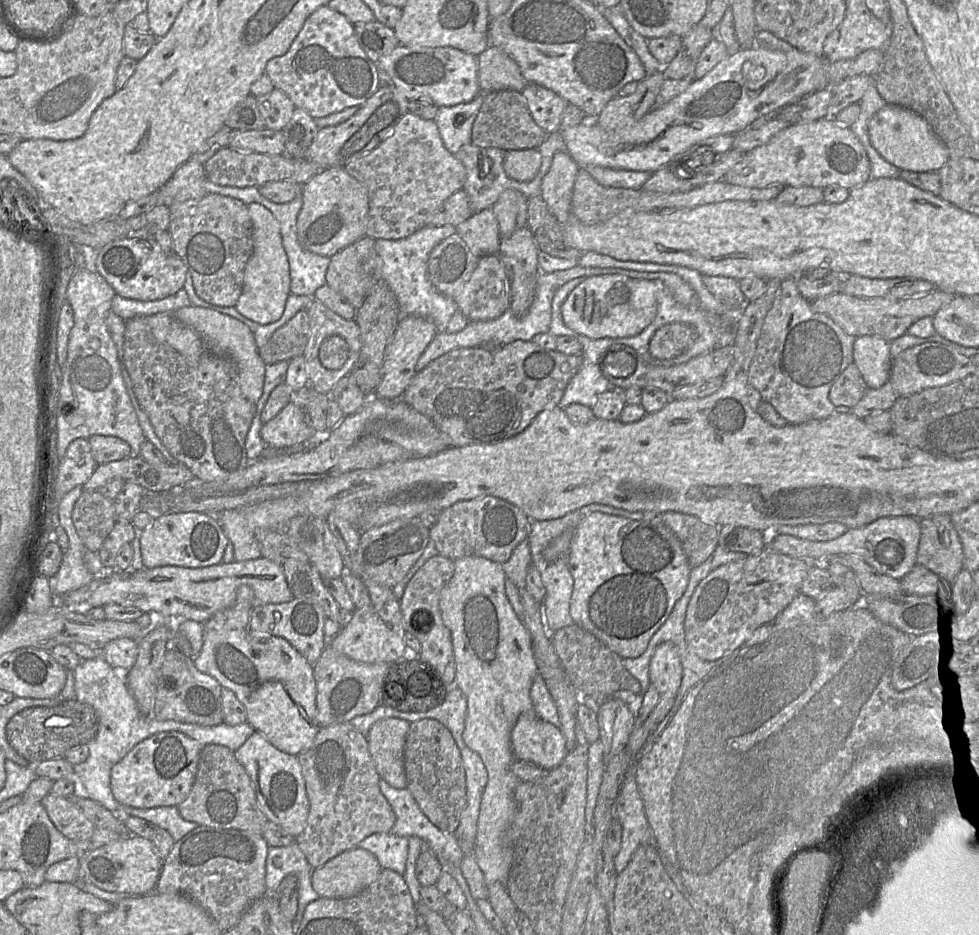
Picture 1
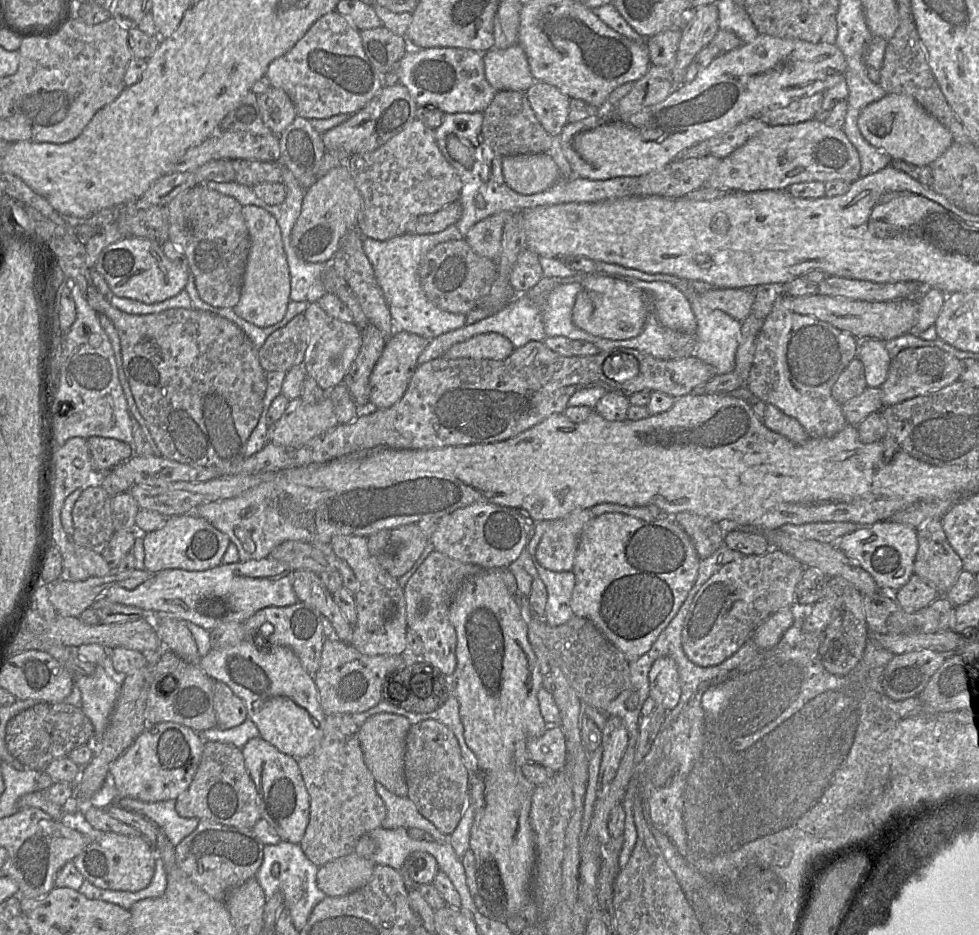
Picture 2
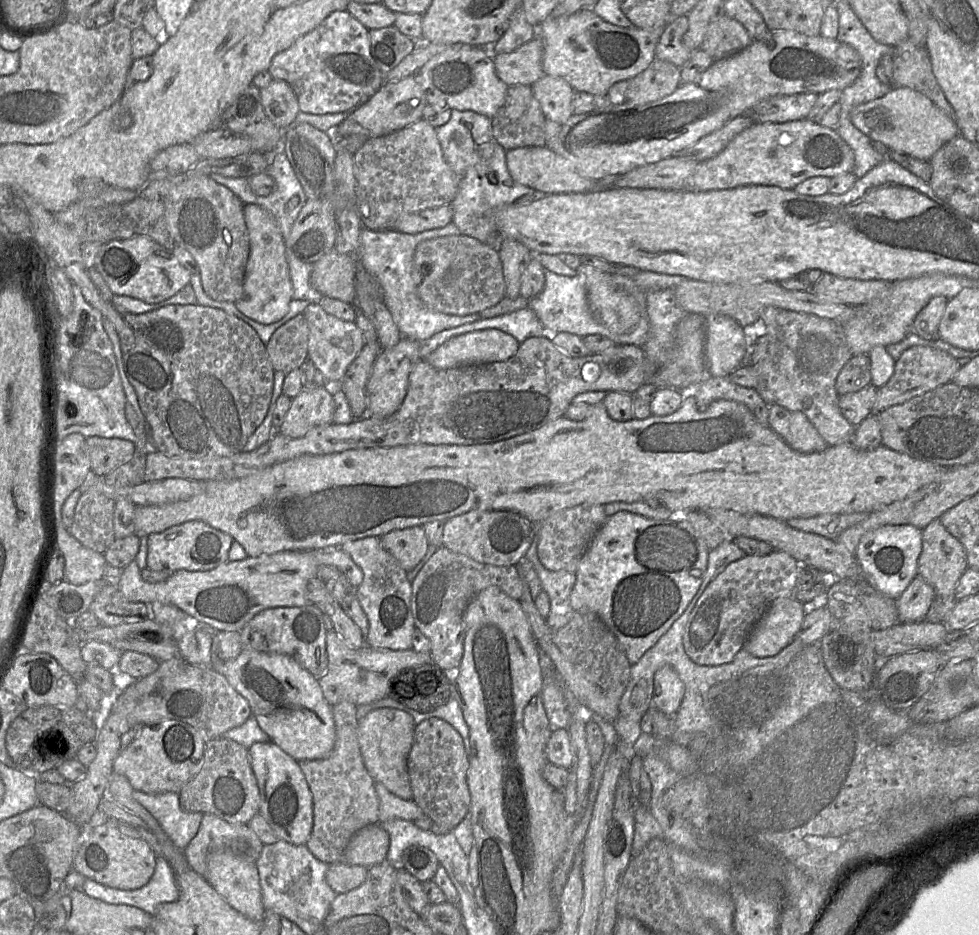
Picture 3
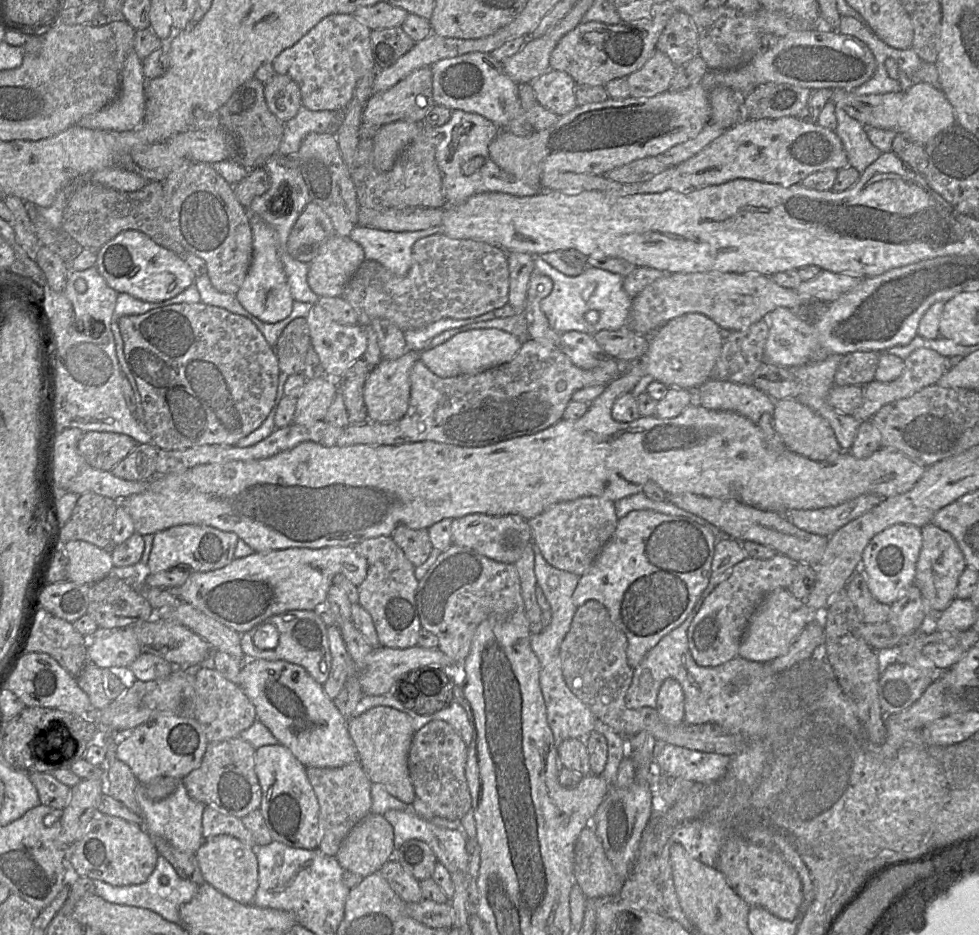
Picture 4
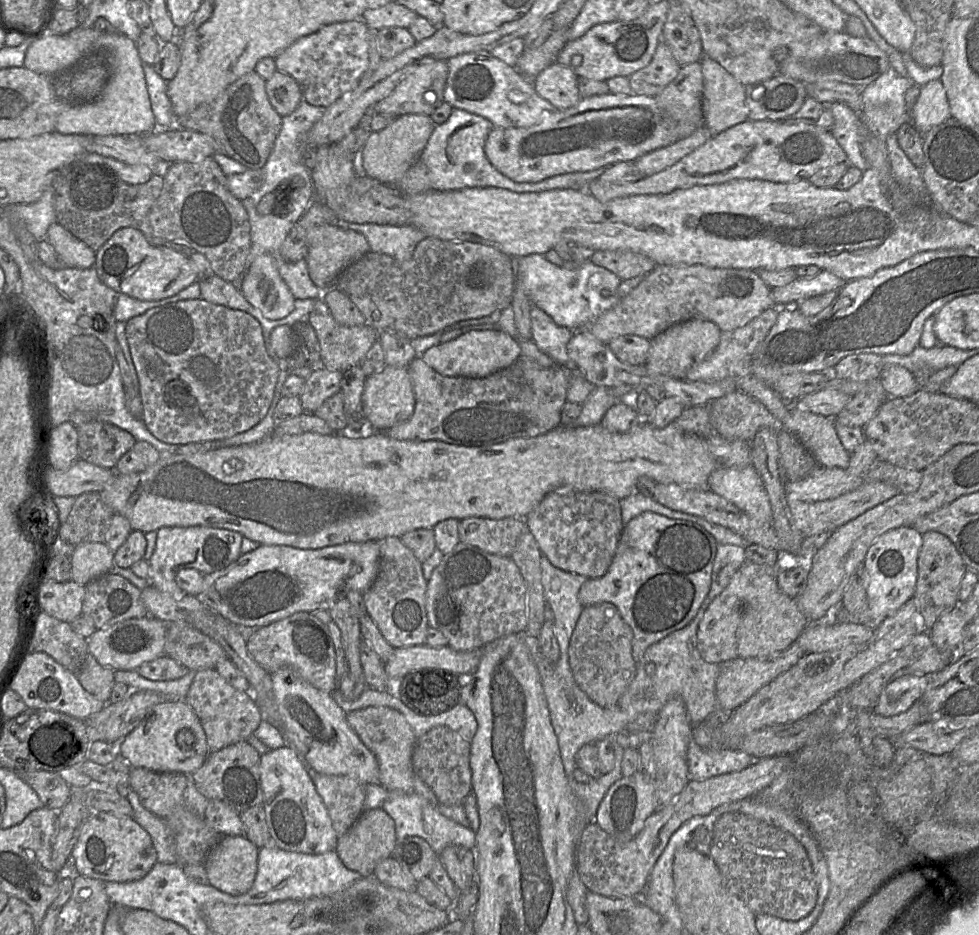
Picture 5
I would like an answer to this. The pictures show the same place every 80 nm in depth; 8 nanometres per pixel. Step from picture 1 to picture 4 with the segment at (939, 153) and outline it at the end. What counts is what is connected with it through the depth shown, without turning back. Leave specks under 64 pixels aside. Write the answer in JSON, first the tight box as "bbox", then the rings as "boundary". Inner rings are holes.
{"bbox":[831,83,957,145],"boundary":[[[928,83],[914,84],[907,91],[875,95],[857,95],[853,89],[833,89],[831,101],[864,126],[905,133],[922,145],[957,123],[954,108],[944,92]]]}

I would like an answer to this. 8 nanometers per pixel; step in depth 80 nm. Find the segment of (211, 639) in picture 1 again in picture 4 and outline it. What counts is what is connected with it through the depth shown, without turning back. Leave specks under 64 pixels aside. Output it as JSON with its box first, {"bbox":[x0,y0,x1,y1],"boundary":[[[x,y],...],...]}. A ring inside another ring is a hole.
{"bbox":[239,659,358,768],"boundary":[[[247,659],[239,674],[239,687],[255,706],[257,719],[270,730],[278,744],[288,748],[305,767],[337,768],[358,760],[347,719],[326,695],[322,685],[302,666],[284,660]]]}

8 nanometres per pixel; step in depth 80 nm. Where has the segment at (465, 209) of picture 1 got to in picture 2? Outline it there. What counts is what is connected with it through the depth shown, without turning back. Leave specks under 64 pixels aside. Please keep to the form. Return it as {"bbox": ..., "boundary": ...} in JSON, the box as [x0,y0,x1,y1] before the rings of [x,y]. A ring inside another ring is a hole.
{"bbox":[406,200,463,234],"boundary":[[[455,200],[443,208],[413,218],[406,226],[406,233],[427,234],[440,232],[452,224],[456,224],[462,216],[463,207]]]}

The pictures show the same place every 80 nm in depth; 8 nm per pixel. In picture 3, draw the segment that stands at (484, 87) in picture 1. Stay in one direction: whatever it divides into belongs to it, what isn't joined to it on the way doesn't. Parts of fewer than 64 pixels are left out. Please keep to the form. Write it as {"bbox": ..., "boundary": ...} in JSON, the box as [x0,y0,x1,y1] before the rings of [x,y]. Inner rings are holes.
{"bbox":[493,37,544,87],"boundary":[[[535,37],[512,52],[495,55],[493,62],[496,75],[508,87],[531,86],[544,75],[542,56],[543,42]]]}

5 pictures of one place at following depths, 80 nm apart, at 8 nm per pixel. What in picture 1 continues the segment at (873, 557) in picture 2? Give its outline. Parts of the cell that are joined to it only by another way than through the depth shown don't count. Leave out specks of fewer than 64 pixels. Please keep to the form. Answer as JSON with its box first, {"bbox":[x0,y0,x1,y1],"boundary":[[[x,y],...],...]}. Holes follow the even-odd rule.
{"bbox":[765,516,919,581],"boundary":[[[898,516],[879,518],[866,526],[847,529],[840,537],[825,542],[814,542],[790,535],[777,535],[767,540],[765,548],[771,548],[773,551],[799,560],[818,560],[833,554],[855,555],[879,574],[900,581],[917,565],[919,538],[919,519],[912,516]]]}

